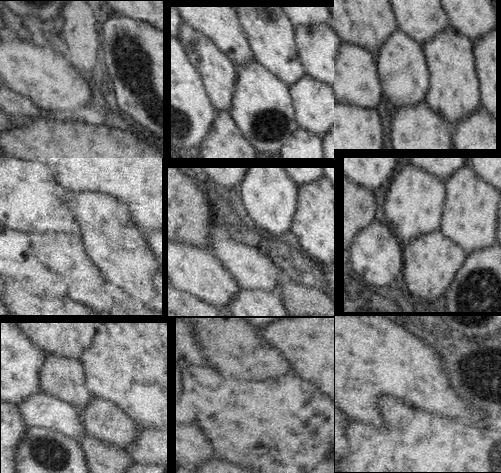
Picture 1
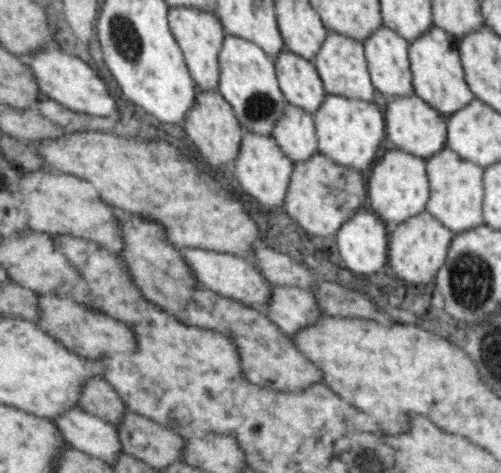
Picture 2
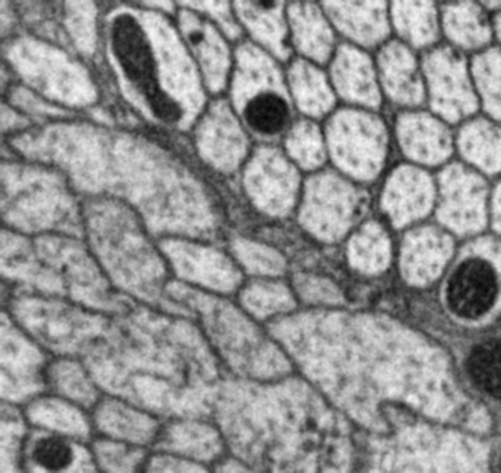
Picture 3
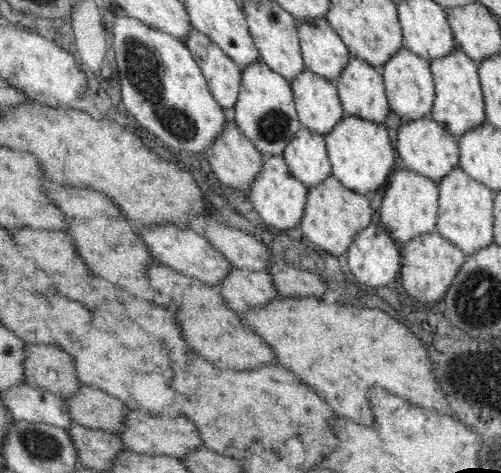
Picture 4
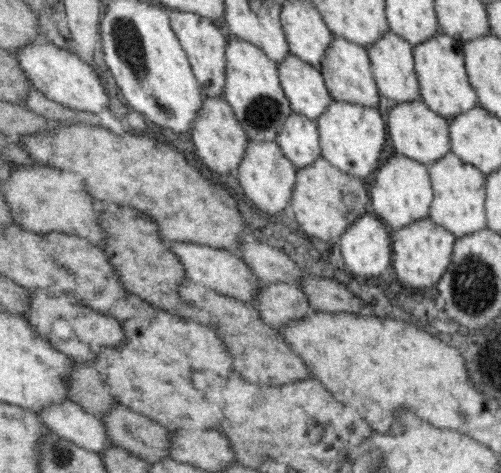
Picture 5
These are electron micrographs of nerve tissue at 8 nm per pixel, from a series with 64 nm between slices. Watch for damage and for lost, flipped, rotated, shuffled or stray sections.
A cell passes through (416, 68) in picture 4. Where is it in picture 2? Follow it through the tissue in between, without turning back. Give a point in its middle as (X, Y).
(388, 55)

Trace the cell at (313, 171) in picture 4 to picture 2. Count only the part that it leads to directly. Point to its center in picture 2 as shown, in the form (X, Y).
(297, 133)

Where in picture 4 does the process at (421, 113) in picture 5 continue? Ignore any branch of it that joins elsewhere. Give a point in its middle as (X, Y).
(427, 148)

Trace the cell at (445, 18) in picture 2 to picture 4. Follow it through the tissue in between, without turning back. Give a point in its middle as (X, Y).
(477, 35)

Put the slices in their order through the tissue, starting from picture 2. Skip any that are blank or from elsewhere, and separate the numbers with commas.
2, 5, 3, 1, 4

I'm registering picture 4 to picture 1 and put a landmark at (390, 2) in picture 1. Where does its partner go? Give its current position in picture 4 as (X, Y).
(391, 13)

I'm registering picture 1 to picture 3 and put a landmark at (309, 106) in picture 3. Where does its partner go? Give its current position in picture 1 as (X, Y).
(308, 115)

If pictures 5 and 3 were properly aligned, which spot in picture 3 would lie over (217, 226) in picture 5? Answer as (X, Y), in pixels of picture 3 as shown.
(210, 224)

